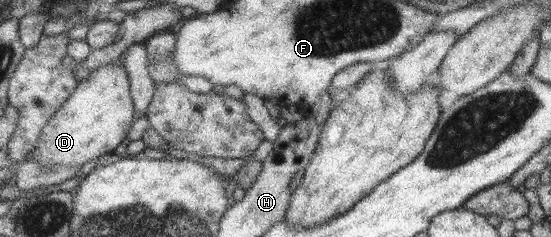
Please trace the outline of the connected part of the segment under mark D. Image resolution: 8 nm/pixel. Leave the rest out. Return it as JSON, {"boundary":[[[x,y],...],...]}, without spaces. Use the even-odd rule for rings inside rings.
{"boundary":[[[103,64],[79,82],[67,101],[52,115],[37,140],[35,156],[31,160],[46,168],[55,164],[74,166],[114,152],[136,119],[134,111],[127,70],[117,64]]]}

